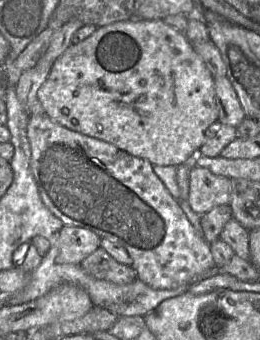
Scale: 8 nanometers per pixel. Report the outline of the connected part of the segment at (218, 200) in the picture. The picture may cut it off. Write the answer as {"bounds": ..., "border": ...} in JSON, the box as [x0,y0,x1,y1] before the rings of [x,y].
{"bounds":[187,166,231,215],"border":[[[193,166],[191,168],[187,201],[194,212],[203,215],[216,206],[228,205],[230,202],[230,193],[231,179],[215,175],[204,167]]]}

